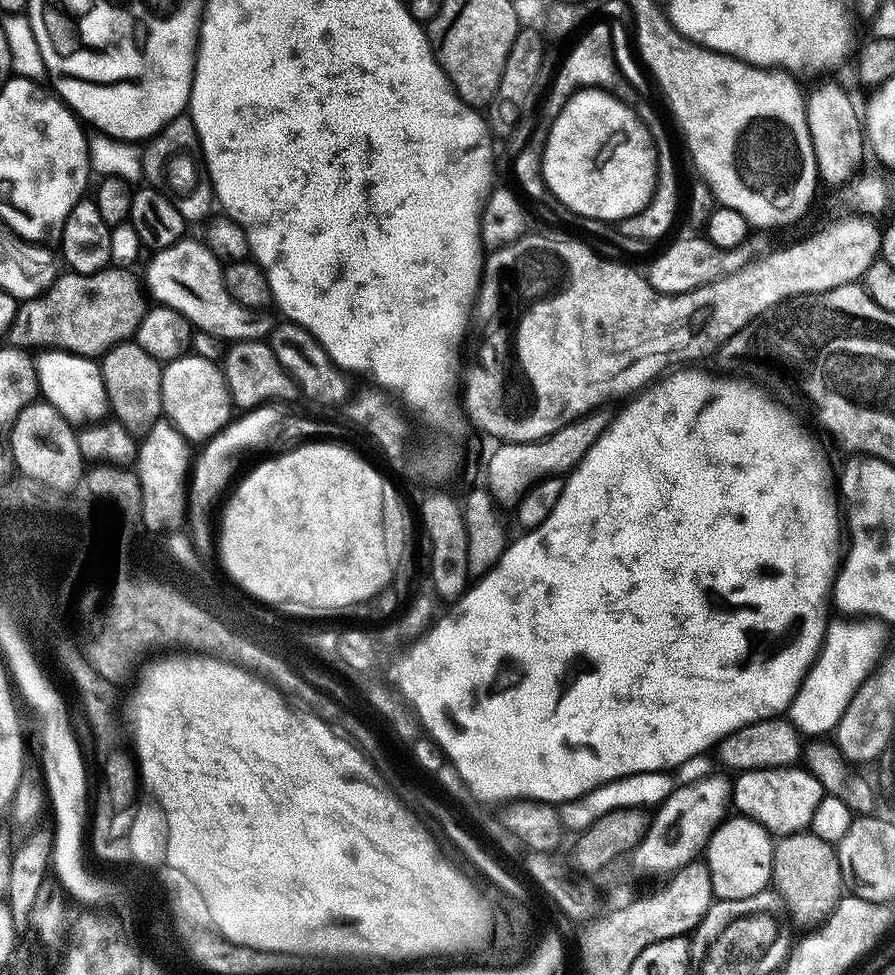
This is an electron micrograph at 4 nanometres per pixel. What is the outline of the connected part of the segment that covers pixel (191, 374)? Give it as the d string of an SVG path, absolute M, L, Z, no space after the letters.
M195 354L179 356L163 365L162 406L168 423L189 440L207 442L234 419L234 405L221 365Z

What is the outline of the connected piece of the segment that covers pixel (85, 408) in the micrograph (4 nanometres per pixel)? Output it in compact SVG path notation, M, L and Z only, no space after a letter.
M44 350L39 355L34 360L39 395L54 406L64 420L73 426L93 426L109 415L106 386L95 359L57 350Z

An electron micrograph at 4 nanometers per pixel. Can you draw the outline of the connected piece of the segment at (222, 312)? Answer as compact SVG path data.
M185 238L174 246L153 253L144 282L157 303L178 310L197 331L220 337L225 342L240 343L265 339L274 327L269 311L248 308L235 302L226 290L223 265L208 245L199 239Z

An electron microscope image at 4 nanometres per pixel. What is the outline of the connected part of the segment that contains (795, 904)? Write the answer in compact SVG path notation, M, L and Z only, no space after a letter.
M810 830L781 836L775 841L772 849L772 884L788 909L791 923L801 924L804 930L822 925L846 892L835 847Z

